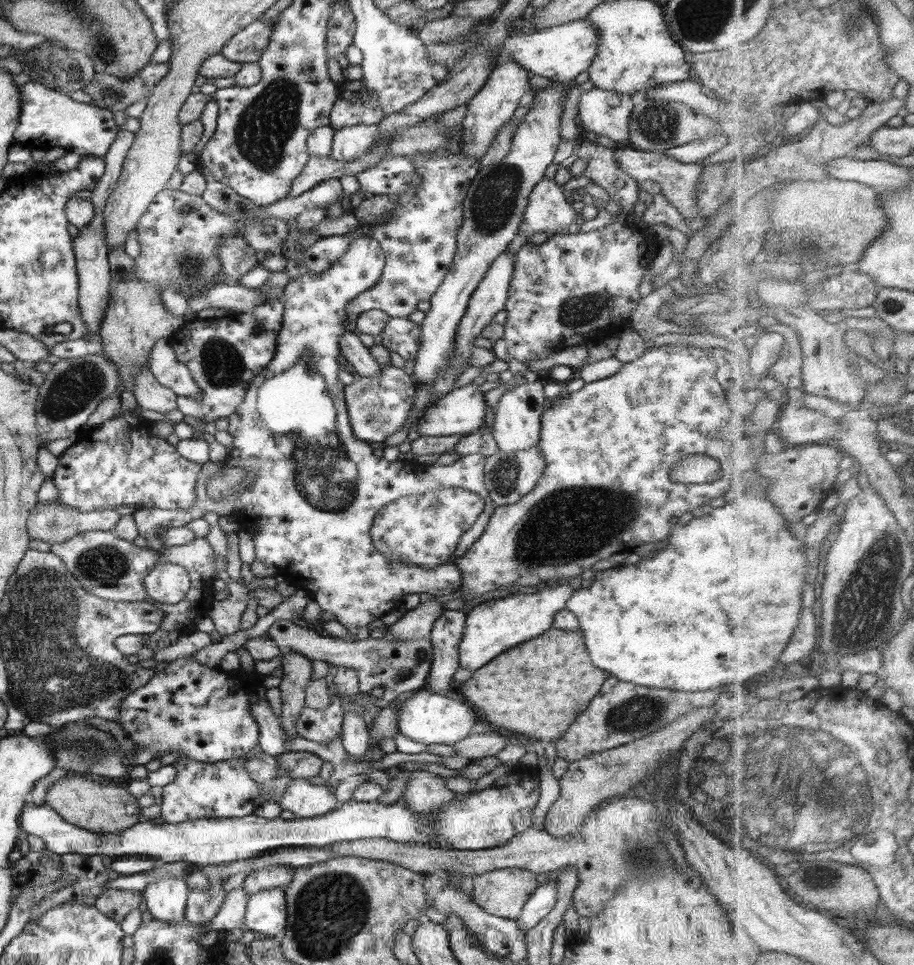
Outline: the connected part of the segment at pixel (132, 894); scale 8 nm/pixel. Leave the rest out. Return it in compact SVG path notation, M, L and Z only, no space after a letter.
M106 889L95 900L94 906L114 922L121 923L127 914L138 908L144 896L136 891Z

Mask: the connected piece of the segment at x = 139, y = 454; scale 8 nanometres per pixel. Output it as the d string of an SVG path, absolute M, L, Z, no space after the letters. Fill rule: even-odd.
M136 405L126 411L120 410L114 417L92 429L82 430L70 440L64 454L59 456L59 465L51 477L58 488L59 502L84 513L115 509L118 506L176 510L186 509L194 503L198 472L202 465L184 458L174 445L154 435L151 431L154 422L142 418L140 409L141 407Z

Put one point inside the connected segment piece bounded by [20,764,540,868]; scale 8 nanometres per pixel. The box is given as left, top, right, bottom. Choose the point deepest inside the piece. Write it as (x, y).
(487, 819)

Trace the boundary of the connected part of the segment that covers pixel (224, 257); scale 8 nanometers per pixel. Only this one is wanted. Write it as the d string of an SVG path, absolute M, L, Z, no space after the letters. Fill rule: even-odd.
M224 235L216 247L218 260L222 264L223 281L238 284L242 275L258 266L256 251L242 235Z

